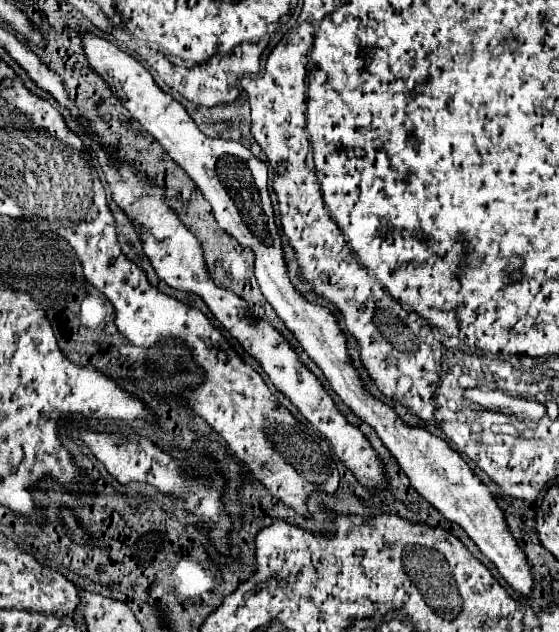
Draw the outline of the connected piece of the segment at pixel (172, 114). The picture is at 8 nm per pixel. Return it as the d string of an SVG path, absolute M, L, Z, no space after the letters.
M84 34L82 38L86 58L90 68L100 74L114 94L122 100L122 104L130 110L130 114L162 144L162 148L170 154L170 158L186 170L186 174L200 188L204 198L210 202L214 218L222 230L234 236L242 246L248 246L256 254L254 272L260 284L264 298L272 304L284 326L296 336L298 344L304 352L316 362L316 366L324 372L332 390L340 396L340 400L366 424L370 424L384 446L392 452L400 468L410 478L412 486L420 496L424 496L446 520L462 526L472 542L480 548L480 552L498 568L498 572L506 578L506 582L520 594L530 596L532 590L532 572L526 564L524 552L518 548L516 540L508 532L502 510L496 500L488 492L488 488L476 478L476 474L468 468L462 456L448 446L446 440L426 432L424 428L410 428L404 424L396 412L376 400L368 390L364 390L360 376L350 364L346 338L340 332L334 316L322 308L306 302L292 286L286 264L282 258L282 244L278 236L278 228L274 224L274 212L268 194L268 168L264 162L256 160L246 146L240 142L208 138L200 132L196 122L190 118L186 108L172 98L172 94L164 92L152 78L152 74L136 62L132 56L122 52L116 44L110 44L94 34Z

